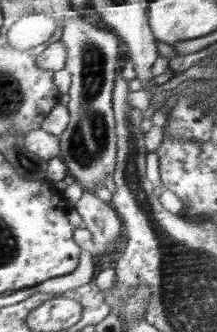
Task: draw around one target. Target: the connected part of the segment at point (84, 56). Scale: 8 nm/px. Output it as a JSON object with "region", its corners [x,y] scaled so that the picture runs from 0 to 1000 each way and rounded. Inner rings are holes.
{"region":[[[369,51],[364,60],[313,60],[290,78],[286,111],[276,123],[295,127],[313,148],[304,169],[300,208],[323,220],[327,259],[313,274],[323,301],[313,301],[318,370],[304,389],[276,407],[272,476],[304,494],[313,524],[332,527],[341,545],[369,554],[387,575],[424,584],[461,560],[479,557],[479,542],[516,530],[530,518],[544,485],[535,482],[535,404],[525,404],[525,349],[516,349],[516,259],[530,259],[535,241],[535,187],[544,187],[544,120],[525,102],[488,96],[488,84],[452,84],[452,75],[406,72],[396,51]]]}

